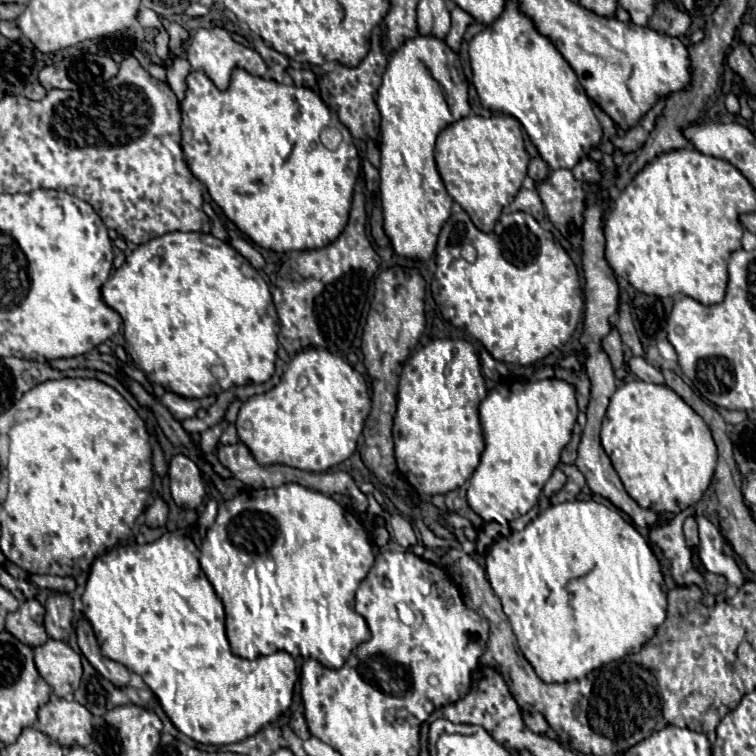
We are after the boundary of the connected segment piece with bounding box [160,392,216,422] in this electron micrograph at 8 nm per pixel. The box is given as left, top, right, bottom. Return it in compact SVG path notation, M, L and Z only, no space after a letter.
M166 392L160 402L170 410L170 414L174 416L174 420L182 422L186 418L192 418L197 412L197 408L201 405L201 402L211 402L213 404L216 400L216 395L208 396L201 399L188 399L182 398L182 396L176 396L172 392Z

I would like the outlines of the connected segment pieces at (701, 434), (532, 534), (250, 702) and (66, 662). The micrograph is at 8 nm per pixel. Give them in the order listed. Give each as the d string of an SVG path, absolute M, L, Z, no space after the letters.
M642 380L624 382L612 394L602 422L602 446L610 456L626 492L642 508L650 508L658 514L678 514L694 506L710 486L716 468L716 444L704 420L674 390Z
M594 500L554 504L524 530L494 542L486 554L486 576L502 602L522 654L544 682L572 682L602 664L640 652L666 618L666 592L656 554L630 522Z
M166 532L162 534L158 540L150 542L150 544L132 544L132 546L118 546L114 550L110 550L108 554L96 558L96 562L92 564L90 576L88 576L88 584L86 590L82 594L82 604L84 604L84 616L90 620L94 634L98 638L98 644L102 648L102 654L110 660L122 662L128 670L136 672L138 676L142 676L142 680L146 682L146 686L156 694L156 698L160 700L164 712L168 714L168 718L172 720L172 724L186 734L188 738L200 742L200 744L214 744L214 746L226 746L226 744L236 744L242 742L250 736L254 736L258 730L262 730L266 724L278 720L280 714L284 714L290 704L292 704L292 692L294 692L294 684L299 679L297 667L294 658L288 652L274 652L270 656L258 656L256 660L244 660L240 656L234 656L230 652L230 644L226 640L226 632L224 632L224 608L220 598L216 596L212 584L208 582L208 578L204 576L199 563L199 548L194 544L192 539L187 535L176 536L176 532Z
M48 640L44 646L34 648L34 662L40 676L50 684L56 696L72 698L82 679L80 654L66 642Z

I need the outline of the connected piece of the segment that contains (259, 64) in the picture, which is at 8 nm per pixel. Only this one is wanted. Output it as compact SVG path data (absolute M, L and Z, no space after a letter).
M200 28L192 36L192 40L188 44L186 58L188 58L190 66L192 66L192 70L202 70L216 84L216 88L220 88L220 90L228 88L234 68L242 68L242 70L246 70L246 72L250 72L254 76L264 76L264 72L266 72L266 64L260 58L260 54L256 50L252 50L252 48L246 48L246 46L234 42L230 32L226 32L224 28L210 28L210 30Z

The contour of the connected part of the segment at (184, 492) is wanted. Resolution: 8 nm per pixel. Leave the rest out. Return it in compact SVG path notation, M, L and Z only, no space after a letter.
M178 454L170 460L170 492L174 502L180 508L194 510L202 504L204 498L204 480L200 474L200 468L194 460L190 460L184 454Z

